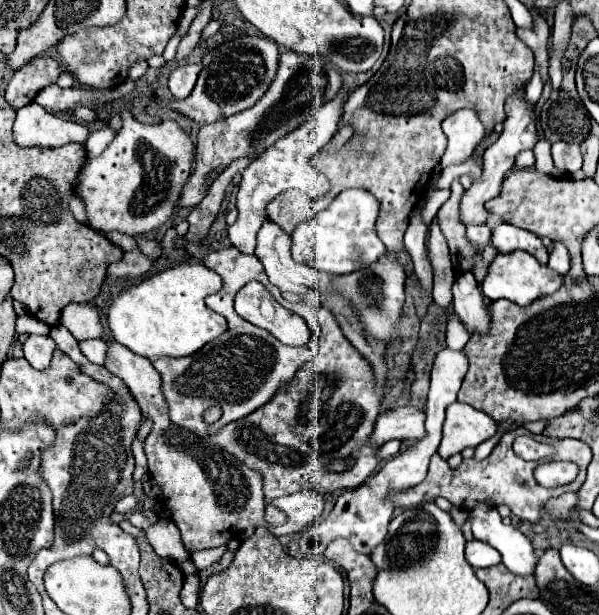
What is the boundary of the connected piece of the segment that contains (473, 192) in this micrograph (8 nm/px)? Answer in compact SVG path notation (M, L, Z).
M516 92L516 96L512 96L512 100L508 100L506 108L506 120L504 120L504 130L500 134L500 138L486 148L484 156L482 156L482 176L462 194L460 200L460 222L464 226L474 226L474 224L486 224L488 222L488 210L484 208L484 204L492 198L496 198L500 194L502 188L502 180L506 178L506 174L512 170L514 166L514 158L522 152L522 150L530 150L534 148L534 144L538 142L538 133L536 128L535 108L534 104L530 104L526 100L524 92Z

